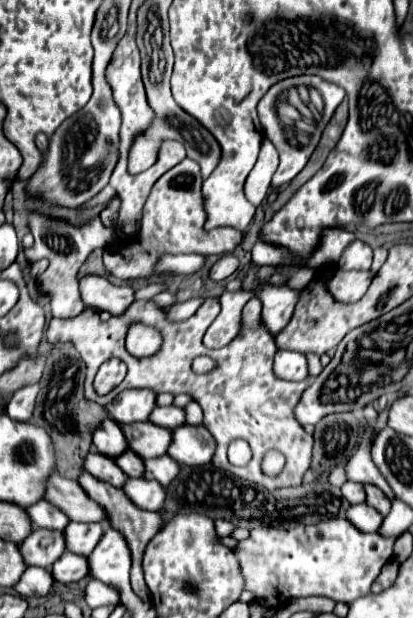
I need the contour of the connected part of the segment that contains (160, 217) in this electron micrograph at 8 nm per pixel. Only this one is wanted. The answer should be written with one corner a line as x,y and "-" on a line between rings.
184,159
172,167
148,195
142,215
142,227
136,237
122,241
116,253
104,251
104,267
118,279
148,279
154,275
154,265
164,253
198,253
198,255
226,255
242,243
242,233
236,229
212,229
204,231
202,209
202,177
200,165
192,159

